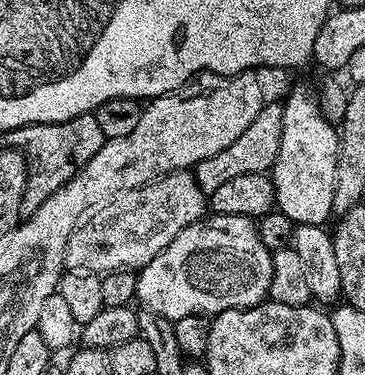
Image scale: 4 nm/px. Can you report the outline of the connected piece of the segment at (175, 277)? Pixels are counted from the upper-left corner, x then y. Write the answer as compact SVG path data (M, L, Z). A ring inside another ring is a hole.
M207 215L201 222L188 226L184 230L180 230L180 234L176 234L176 238L172 238L172 242L168 242L168 246L160 254L156 254L156 258L152 258L152 262L148 262L137 273L138 278L138 294L137 303L142 303L143 309L160 314L164 318L176 321L180 318L188 318L188 314L196 314L197 316L205 316L213 318L219 312L224 310L232 310L233 308L251 308L254 304L263 303L269 297L270 287L272 286L272 262L274 257L272 249L264 246L264 242L260 240L257 223L248 216L215 216Z

